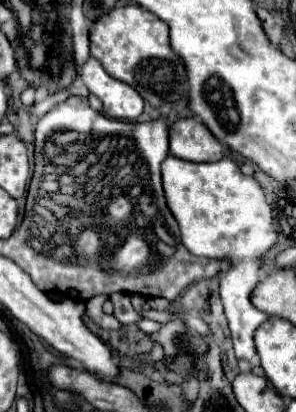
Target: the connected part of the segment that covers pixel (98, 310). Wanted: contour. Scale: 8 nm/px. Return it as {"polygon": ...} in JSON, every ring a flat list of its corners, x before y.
{"polygon":[[98,297,98,299,90,299,90,301,86,303,86,311,88,311,90,319,92,319,98,327,102,327,102,329,106,329,108,321,118,321,114,315,106,315,106,313,102,311,102,303,104,303,106,299,108,299,108,297]]}

